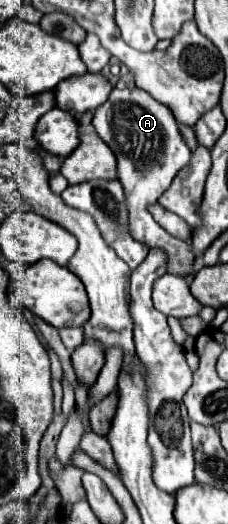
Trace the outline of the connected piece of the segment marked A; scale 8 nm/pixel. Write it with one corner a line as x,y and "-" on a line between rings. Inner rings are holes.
112,89
108,101
94,111
92,125
116,155
116,173
126,195
130,235
150,249
162,249
166,253
166,273
190,281
194,277
192,245
166,233
148,211
170,187
176,173
190,161
190,149
180,137
172,111
142,89

